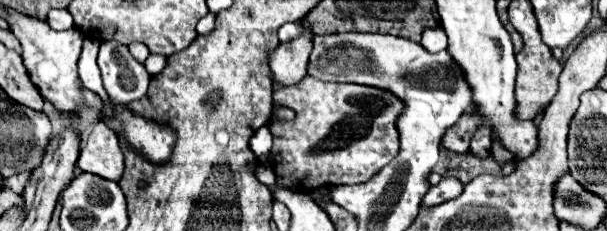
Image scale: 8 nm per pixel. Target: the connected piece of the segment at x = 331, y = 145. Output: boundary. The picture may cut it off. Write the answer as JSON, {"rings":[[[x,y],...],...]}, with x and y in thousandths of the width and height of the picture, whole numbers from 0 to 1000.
{"rings":[[[504,333],[494,377],[455,377],[448,403],[448,463],[474,463],[488,489],[484,515],[465,515],[448,498],[442,558],[451,593],[445,645],[445,714],[455,758],[455,810],[481,827],[511,827],[550,801],[590,801],[619,758],[633,714],[639,714],[656,671],[656,567],[652,506],[662,481],[659,429],[646,403],[603,368],[580,359],[534,359],[517,333]]]}

